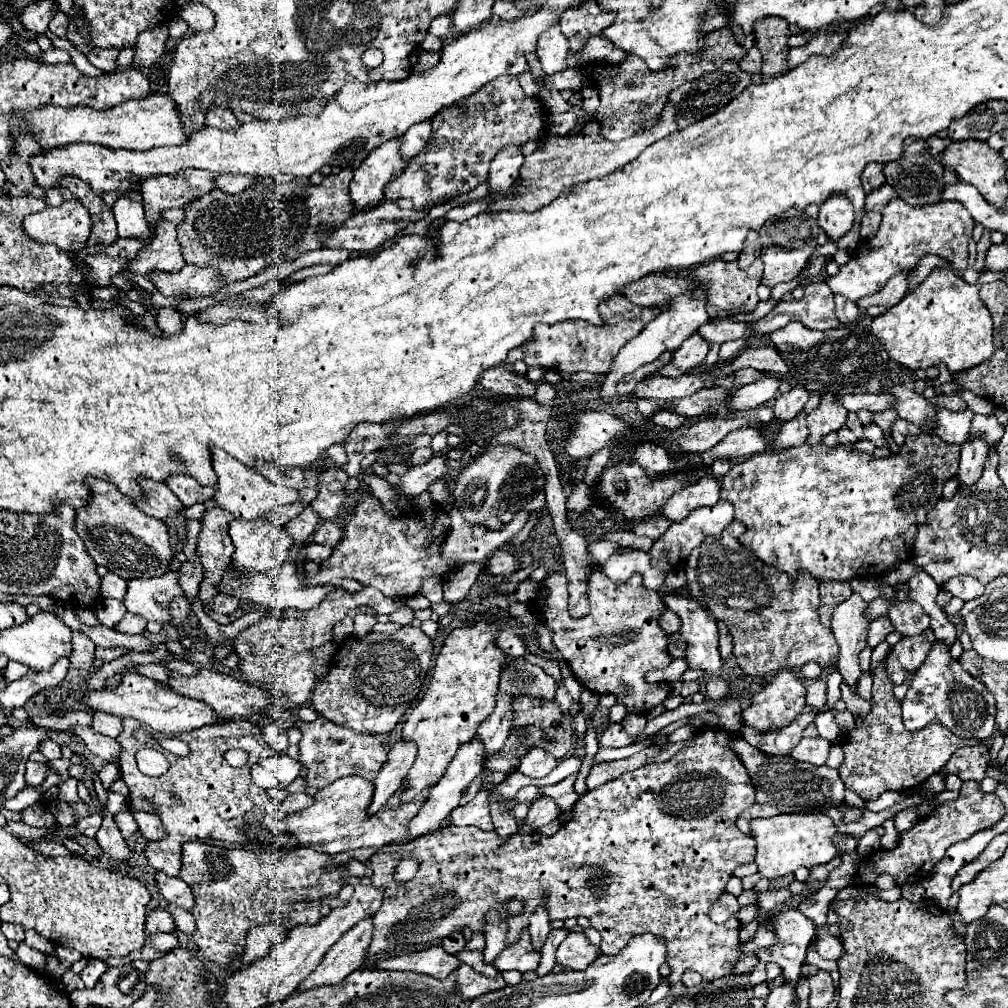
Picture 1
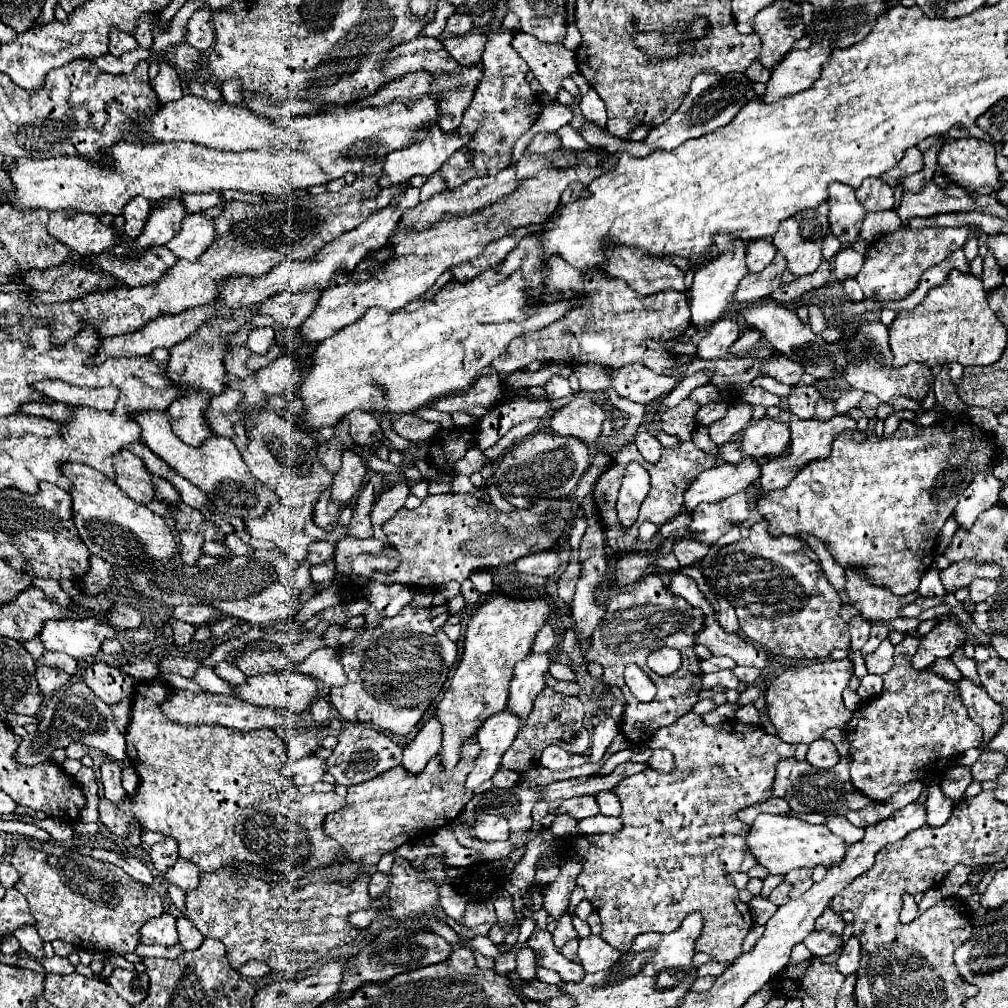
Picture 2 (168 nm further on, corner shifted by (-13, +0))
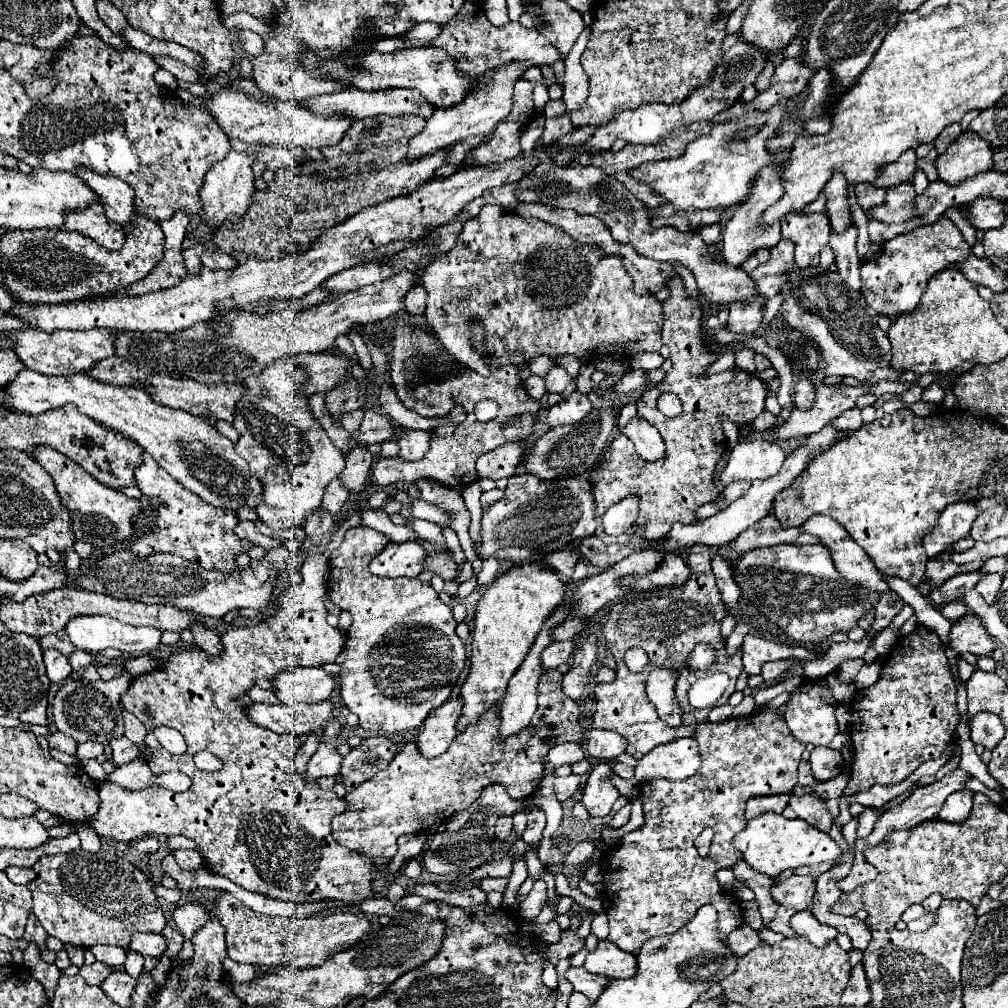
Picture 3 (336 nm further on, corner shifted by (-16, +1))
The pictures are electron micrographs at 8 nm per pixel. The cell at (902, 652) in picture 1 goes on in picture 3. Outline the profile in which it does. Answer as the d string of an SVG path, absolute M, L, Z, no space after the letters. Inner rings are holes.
M966 614L956 620L950 630L952 644L950 648L956 652L972 652L974 656L988 656L994 652L994 642L990 634L984 630L984 624L974 614Z

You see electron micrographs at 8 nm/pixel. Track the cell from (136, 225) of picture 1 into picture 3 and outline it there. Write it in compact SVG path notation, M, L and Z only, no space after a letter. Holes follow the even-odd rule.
M84 166L72 172L80 180L84 180L90 190L94 190L94 194L98 196L98 202L104 206L104 214L108 220L118 222L122 226L128 226L128 222L132 222L134 190L126 182L122 182L120 178L100 176L92 170L84 170Z

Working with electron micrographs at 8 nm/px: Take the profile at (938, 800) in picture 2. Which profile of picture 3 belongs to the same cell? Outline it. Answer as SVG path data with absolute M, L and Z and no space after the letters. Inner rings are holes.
M960 790L956 794L950 794L946 804L942 806L938 818L946 820L946 822L964 822L964 820L968 820L968 814L972 810L972 798L974 798L972 790Z

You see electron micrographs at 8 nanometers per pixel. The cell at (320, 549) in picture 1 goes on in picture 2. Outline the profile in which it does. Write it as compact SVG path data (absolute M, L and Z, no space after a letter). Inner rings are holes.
M315 541L309 545L309 563L311 565L319 565L319 563L327 563L329 557L333 555L333 543L329 541Z

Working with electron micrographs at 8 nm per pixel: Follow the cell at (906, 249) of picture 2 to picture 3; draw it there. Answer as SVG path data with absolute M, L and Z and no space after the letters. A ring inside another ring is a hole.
M940 216L940 220L932 226L914 228L912 232L888 240L878 260L864 262L860 266L860 280L862 280L860 292L864 294L868 306L882 316L896 318L900 314L908 314L918 306L920 296L926 290L926 282L938 270L944 270L950 264L964 262L964 258L968 258L970 252L972 250L964 240L962 232L946 216Z

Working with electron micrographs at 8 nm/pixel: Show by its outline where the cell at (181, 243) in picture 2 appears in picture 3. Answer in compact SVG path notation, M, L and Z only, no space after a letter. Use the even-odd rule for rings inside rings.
M230 150L230 154L216 162L212 166L212 170L208 170L206 174L206 182L200 190L200 198L202 198L202 212L200 212L200 218L202 218L202 224L196 228L196 236L202 238L214 230L218 230L228 218L232 216L240 216L248 210L248 204L256 192L254 188L254 172L252 172L252 162L254 162L254 156L248 154L248 152L236 152L236 150Z

